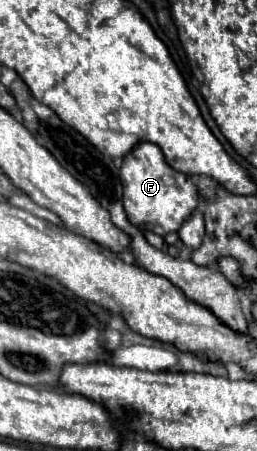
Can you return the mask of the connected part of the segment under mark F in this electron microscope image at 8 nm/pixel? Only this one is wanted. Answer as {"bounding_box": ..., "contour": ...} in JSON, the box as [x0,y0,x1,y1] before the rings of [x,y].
{"bounding_box":[120,143,200,233],"contour":[[[140,143],[130,155],[126,155],[122,159],[120,177],[124,187],[124,209],[130,223],[136,227],[146,229],[150,225],[158,225],[166,233],[176,233],[186,221],[186,215],[198,207],[200,193],[196,183],[188,179],[188,175],[168,167],[160,147],[154,143]]]}

